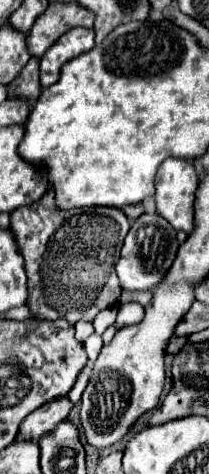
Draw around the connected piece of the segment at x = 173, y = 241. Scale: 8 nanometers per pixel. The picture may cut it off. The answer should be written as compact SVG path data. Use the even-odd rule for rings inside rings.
M143 213L129 229L121 249L121 259L117 263L117 275L121 279L121 287L131 291L147 291L157 287L167 275L169 267L173 265L177 249L179 249L177 231L169 225L169 221L165 221L157 213L153 215Z

